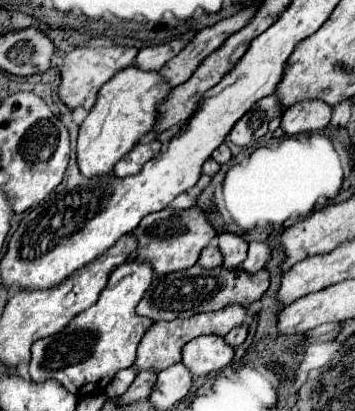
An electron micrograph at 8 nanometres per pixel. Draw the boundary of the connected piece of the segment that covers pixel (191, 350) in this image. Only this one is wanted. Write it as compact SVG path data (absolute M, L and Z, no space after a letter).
M198 336L188 342L182 350L182 362L190 368L192 376L202 376L212 370L220 370L230 364L234 356L234 348L224 342L222 336Z

